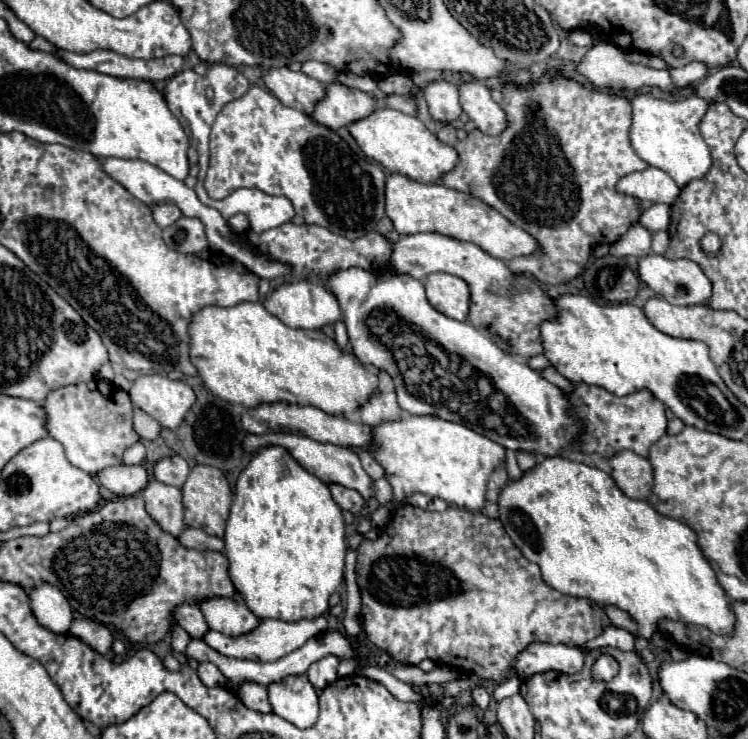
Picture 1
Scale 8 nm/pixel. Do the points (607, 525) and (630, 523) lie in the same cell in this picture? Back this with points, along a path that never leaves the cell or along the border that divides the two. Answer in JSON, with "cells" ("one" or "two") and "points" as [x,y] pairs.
{"cells":"one","points":[[618,518]]}

